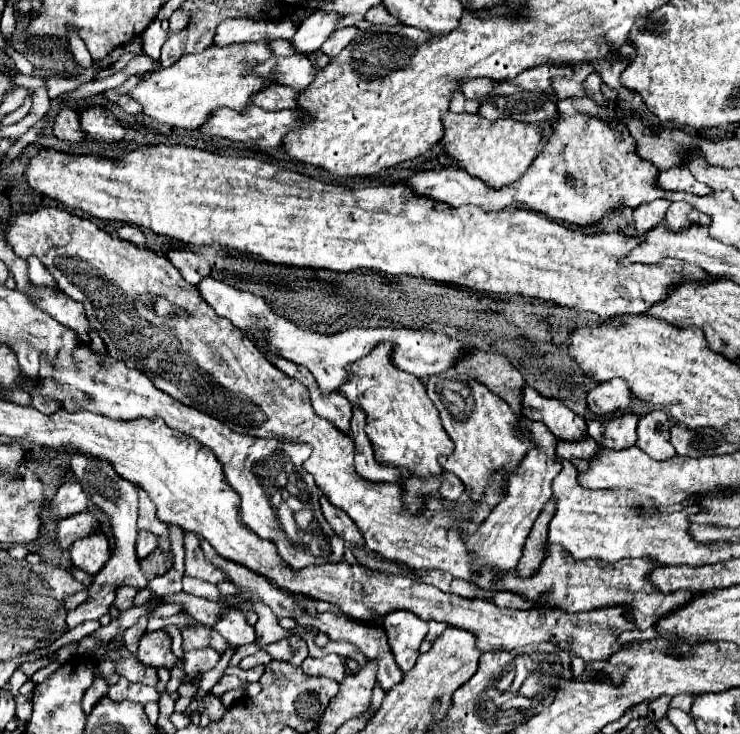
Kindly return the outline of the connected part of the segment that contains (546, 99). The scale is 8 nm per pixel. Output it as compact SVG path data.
M543 64L543 66L521 72L513 80L497 82L493 92L489 94L489 98L481 100L477 114L489 122L495 122L501 118L513 118L513 120L521 120L521 122L551 122L557 118L557 96L553 96L553 92L551 92L551 78L557 74L571 76L571 70Z

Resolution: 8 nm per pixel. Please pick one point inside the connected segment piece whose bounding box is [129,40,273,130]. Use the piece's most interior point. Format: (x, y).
(182, 95)

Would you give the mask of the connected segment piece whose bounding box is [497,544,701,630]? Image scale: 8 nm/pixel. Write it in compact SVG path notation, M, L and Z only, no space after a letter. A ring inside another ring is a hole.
M547 544L547 548L549 548L547 558L531 578L521 578L517 576L517 572L509 572L509 576L501 580L501 588L497 588L497 592L501 590L517 592L531 602L553 604L557 608L565 608L565 612L585 612L585 610L605 608L613 604L629 604L631 606L629 616L635 622L635 626L641 630L655 626L663 618L663 614L667 616L675 612L675 608L685 606L687 602L691 602L695 596L701 594L701 590L681 590L673 594L661 594L649 582L649 574L653 572L655 566L659 566L657 562L651 560L625 558L615 564L609 564L593 558L575 560L573 556L569 556L569 552L565 552L557 544Z

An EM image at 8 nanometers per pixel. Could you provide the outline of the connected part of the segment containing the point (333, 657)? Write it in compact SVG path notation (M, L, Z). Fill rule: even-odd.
M329 654L325 658L307 658L305 664L301 664L301 668L307 674L325 676L335 682L341 682L345 678L345 664L337 654Z

